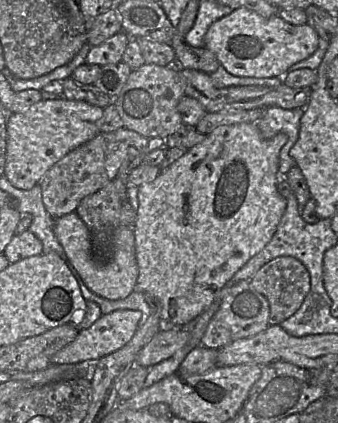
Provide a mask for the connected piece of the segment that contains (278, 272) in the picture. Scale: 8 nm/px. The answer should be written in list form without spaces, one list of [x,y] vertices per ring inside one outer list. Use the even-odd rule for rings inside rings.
[[[280,256],[270,260],[250,280],[252,287],[269,302],[269,325],[280,325],[300,308],[310,291],[310,282],[310,274],[306,267],[290,256]]]

